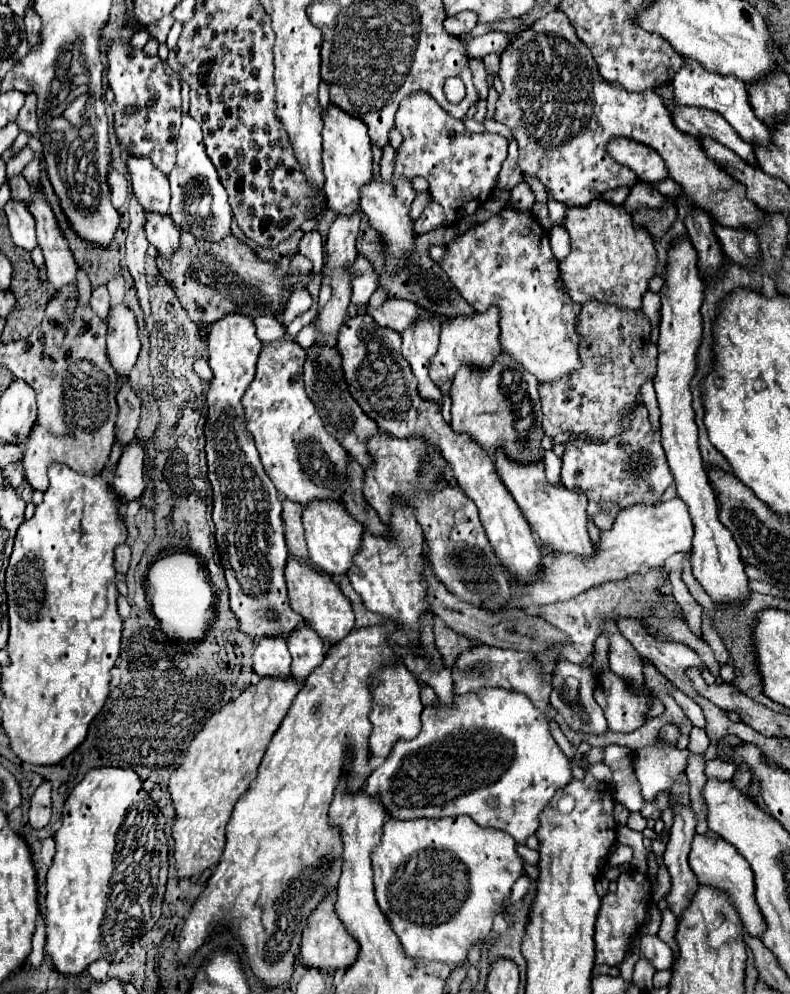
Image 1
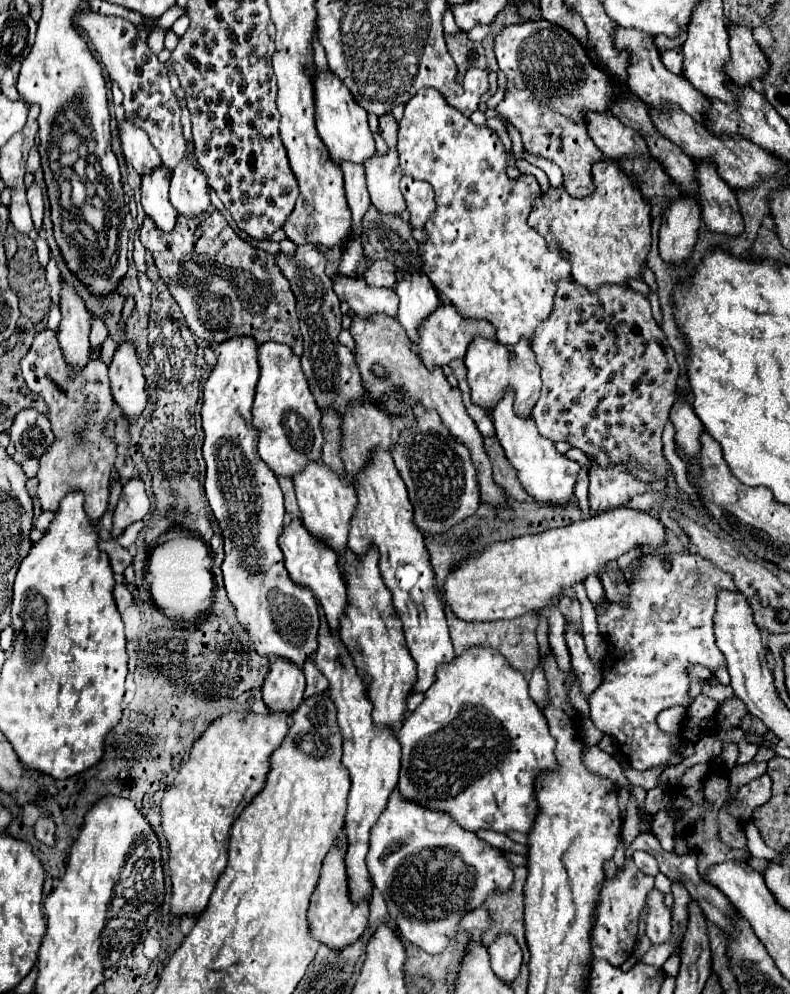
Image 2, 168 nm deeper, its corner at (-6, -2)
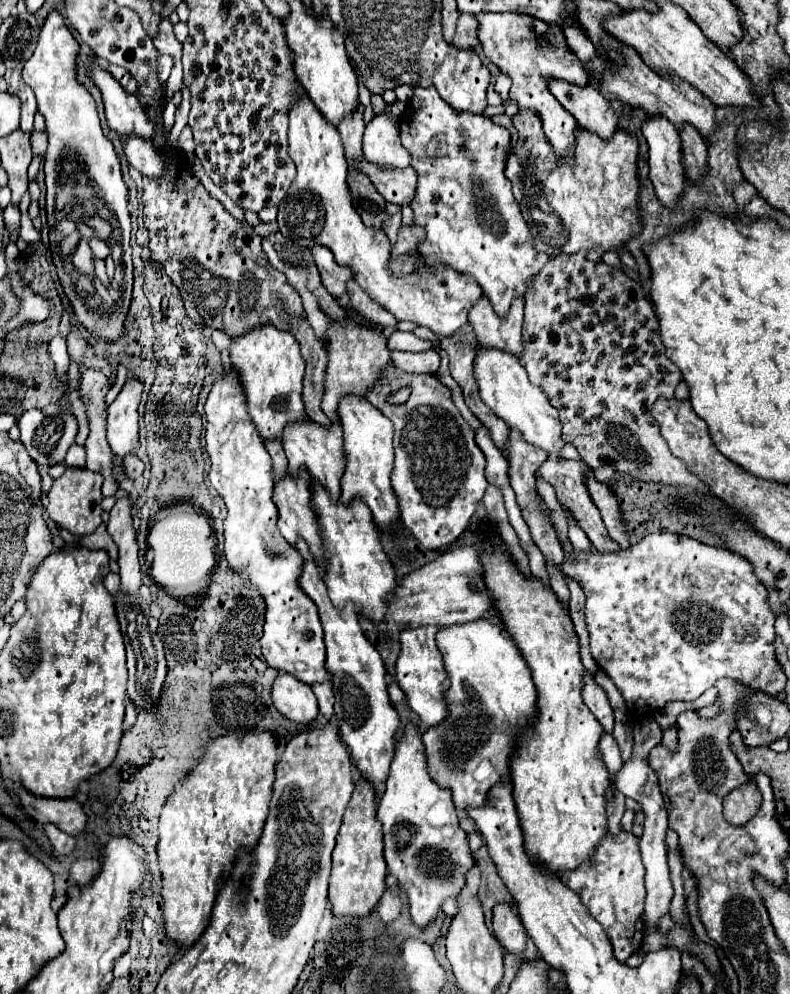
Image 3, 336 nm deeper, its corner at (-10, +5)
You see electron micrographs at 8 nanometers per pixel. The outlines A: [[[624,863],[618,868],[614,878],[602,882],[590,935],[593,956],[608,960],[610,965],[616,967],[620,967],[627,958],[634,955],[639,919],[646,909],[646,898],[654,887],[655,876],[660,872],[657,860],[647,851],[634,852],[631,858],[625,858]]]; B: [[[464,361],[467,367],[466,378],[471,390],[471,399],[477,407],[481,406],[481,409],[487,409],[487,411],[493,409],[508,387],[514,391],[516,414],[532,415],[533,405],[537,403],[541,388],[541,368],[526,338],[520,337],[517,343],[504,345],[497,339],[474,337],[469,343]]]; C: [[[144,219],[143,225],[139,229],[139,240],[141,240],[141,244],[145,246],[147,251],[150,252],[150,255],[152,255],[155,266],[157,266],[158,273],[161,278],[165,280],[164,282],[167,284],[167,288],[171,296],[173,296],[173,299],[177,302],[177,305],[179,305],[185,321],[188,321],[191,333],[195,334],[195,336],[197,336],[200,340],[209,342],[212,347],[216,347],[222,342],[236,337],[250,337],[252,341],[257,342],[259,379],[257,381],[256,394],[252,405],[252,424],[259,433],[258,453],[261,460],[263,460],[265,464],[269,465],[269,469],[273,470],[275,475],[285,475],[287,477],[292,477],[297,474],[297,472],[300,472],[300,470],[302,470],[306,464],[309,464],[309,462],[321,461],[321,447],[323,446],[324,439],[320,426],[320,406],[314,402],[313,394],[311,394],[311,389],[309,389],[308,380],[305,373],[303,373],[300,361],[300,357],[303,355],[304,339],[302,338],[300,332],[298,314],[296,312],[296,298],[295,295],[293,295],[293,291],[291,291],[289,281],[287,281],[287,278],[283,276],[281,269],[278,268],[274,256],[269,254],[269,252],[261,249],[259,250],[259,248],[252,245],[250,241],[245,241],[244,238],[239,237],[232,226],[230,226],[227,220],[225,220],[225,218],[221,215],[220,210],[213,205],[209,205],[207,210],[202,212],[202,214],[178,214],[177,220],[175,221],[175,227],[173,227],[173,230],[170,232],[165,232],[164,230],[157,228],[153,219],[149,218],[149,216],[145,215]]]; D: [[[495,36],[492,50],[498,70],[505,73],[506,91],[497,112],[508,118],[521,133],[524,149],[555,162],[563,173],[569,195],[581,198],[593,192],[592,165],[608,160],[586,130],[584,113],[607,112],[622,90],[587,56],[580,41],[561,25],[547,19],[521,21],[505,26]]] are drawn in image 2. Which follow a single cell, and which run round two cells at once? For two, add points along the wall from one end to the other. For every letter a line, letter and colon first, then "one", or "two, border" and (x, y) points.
A: two, border (632, 856), (634, 863), (638, 867), (654, 877)
B: one
C: two, border (258, 345), (265, 341), (276, 340), (287, 344), (300, 356)
D: one

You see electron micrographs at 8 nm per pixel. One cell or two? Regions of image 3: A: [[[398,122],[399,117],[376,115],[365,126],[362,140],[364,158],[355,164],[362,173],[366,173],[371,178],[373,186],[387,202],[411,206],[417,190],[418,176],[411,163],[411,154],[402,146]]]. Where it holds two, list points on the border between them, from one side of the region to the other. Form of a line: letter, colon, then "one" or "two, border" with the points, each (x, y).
A: two, border (363, 158), (382, 169), (401, 169), (412, 166)

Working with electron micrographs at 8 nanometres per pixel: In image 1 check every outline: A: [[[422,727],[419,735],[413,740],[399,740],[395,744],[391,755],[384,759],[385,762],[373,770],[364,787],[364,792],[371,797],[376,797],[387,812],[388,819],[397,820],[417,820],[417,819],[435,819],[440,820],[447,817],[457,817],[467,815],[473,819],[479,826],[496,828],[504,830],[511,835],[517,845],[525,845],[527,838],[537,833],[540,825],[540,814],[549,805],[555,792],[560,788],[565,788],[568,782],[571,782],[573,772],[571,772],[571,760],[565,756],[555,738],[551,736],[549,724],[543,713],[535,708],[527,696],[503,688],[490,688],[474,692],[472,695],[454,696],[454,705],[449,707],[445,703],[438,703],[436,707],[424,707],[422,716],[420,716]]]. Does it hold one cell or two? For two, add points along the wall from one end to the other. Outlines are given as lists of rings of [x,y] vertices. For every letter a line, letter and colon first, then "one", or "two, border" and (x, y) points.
A: one

